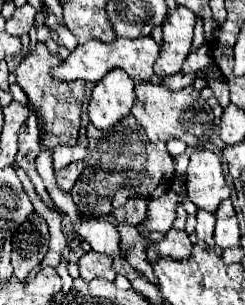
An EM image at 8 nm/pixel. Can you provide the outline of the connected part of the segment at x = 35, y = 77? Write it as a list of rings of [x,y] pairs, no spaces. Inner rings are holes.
[[[36,44],[36,50],[28,54],[16,68],[16,82],[26,92],[30,104],[36,110],[36,116],[42,124],[40,144],[46,150],[54,150],[58,144],[76,144],[80,130],[80,114],[84,104],[84,80],[74,80],[70,84],[60,84],[50,76],[54,66],[62,64],[62,58],[54,56],[46,44]]]

